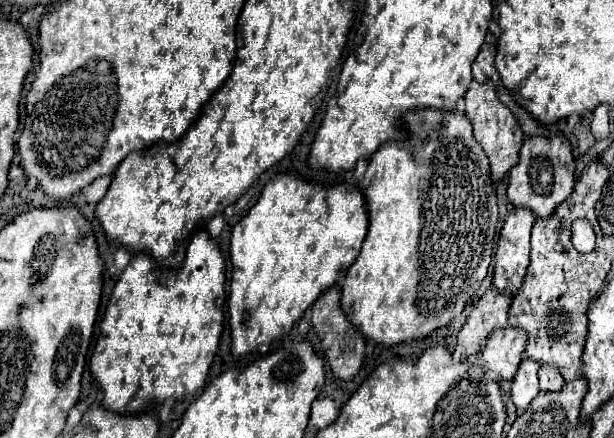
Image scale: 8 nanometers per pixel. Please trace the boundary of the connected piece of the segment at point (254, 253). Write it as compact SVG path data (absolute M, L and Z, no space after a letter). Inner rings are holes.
M279 174L275 176L265 188L261 198L257 200L257 204L249 210L249 214L235 224L235 228L231 230L231 246L229 246L229 254L231 254L231 286L229 286L229 300L227 300L227 308L229 308L229 324L231 324L231 354L235 358L247 356L257 352L259 346L271 346L271 342L281 340L283 336L287 336L291 332L291 328L295 326L295 322L303 316L303 312L315 304L315 300L327 292L329 288L337 286L343 280L343 274L347 272L347 268L355 262L355 258L361 252L361 244L365 240L365 232L367 232L367 212L363 212L363 198L359 196L359 188L347 188L345 184L337 184L337 186L317 186L317 184L309 184L303 178L297 178L293 174Z

